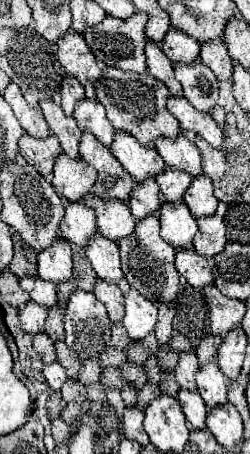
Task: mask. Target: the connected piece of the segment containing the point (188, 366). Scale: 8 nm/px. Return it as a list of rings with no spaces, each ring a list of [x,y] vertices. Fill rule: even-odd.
[[[188,352],[188,354],[180,354],[178,366],[174,370],[176,380],[180,384],[180,388],[188,388],[188,390],[196,390],[196,380],[194,374],[198,370],[198,362],[196,362],[196,354]]]

